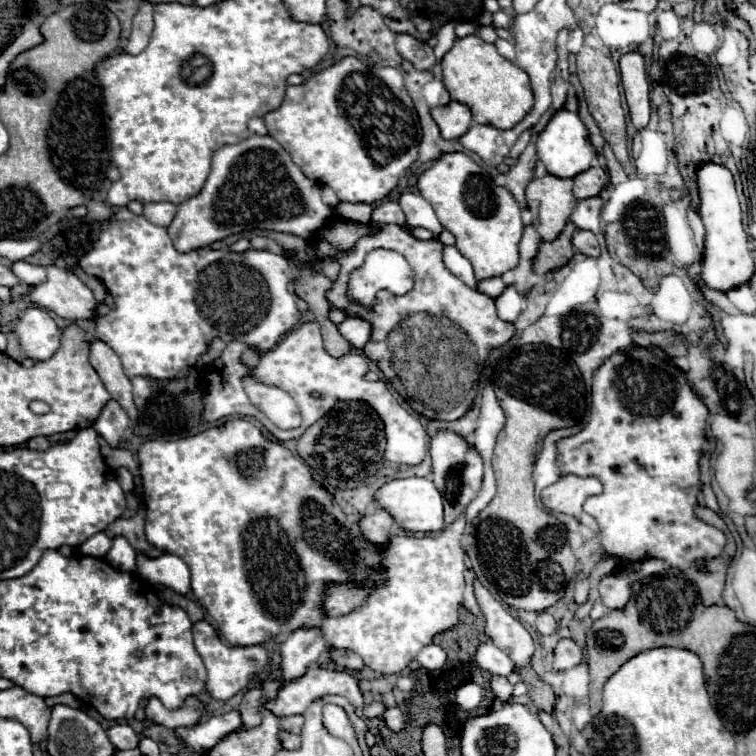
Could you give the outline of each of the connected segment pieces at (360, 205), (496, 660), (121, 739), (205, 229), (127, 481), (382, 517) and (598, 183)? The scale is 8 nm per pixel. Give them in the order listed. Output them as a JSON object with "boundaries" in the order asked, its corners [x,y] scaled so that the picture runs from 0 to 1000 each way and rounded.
{"boundaries":[[[[448,267],[443,272],[443,283],[448,283],[451,288],[459,288],[459,291],[470,291],[470,294],[488,294],[493,275],[496,272],[485,270],[485,267]]],[[[652,849],[636,852],[628,873],[631,873],[631,878],[634,878],[639,886],[644,886],[644,889],[649,889],[649,892],[671,894],[671,892],[676,892],[676,889],[681,886],[681,878],[673,873],[673,868],[671,868],[665,860],[660,860]]],[[[152,958],[142,966],[142,974],[147,979],[147,984],[152,989],[160,992],[171,992],[171,989],[181,989],[184,984],[184,974],[176,968],[176,963],[171,958]]],[[[329,180],[319,190],[295,193],[282,204],[279,228],[266,254],[234,272],[234,283],[221,304],[231,328],[237,333],[250,333],[255,328],[269,328],[282,323],[284,317],[292,317],[298,312],[306,312],[321,304],[335,304],[335,302],[411,315],[425,299],[440,291],[440,286],[443,286],[440,278],[425,265],[422,243],[411,241],[393,222],[393,217],[388,217],[385,206],[377,201],[377,196],[372,196],[372,190],[366,190],[366,185],[361,185],[358,180]]],[[[157,619],[157,622],[152,624],[152,630],[155,630],[157,643],[160,643],[165,651],[173,651],[173,648],[176,648],[176,630],[173,630],[173,624],[171,624],[168,619]]],[[[499,672],[496,680],[480,683],[475,688],[475,698],[478,698],[478,706],[480,706],[483,717],[488,717],[499,725],[507,725],[509,720],[515,720],[520,693],[522,693],[522,688],[509,672]]],[[[784,220],[758,235],[758,241],[761,241],[758,257],[766,265],[779,262],[779,259],[790,259],[798,251],[798,246],[803,243],[803,238],[806,238],[803,228],[795,220]]]]}

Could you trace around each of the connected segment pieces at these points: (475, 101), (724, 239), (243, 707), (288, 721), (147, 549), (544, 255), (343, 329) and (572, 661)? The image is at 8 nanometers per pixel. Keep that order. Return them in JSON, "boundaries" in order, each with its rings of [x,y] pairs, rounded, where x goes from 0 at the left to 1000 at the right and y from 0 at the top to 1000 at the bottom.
{"boundaries":[[[[631,45],[604,50],[599,63],[583,79],[586,108],[597,132],[612,135],[623,143],[626,159],[634,164],[647,164],[655,169],[679,169],[705,140],[705,122],[700,114],[700,101],[665,77],[655,58],[639,56]]],[[[930,214],[919,225],[919,241],[927,262],[925,286],[933,296],[933,331],[930,331],[927,368],[933,370],[935,378],[959,386],[978,378],[980,373],[988,373],[999,360],[988,307],[983,304],[983,288],[980,288],[978,259],[972,251],[972,238],[959,220],[946,214]]],[[[348,902],[340,903],[321,921],[320,929],[316,934],[316,940],[319,942],[320,952],[323,952],[323,959],[313,967],[333,964],[347,955],[347,947],[344,943],[347,905]]],[[[380,947],[380,950],[372,950],[372,966],[377,966],[377,968],[396,971],[398,968],[398,960],[401,960],[401,947]]],[[[187,667],[173,685],[157,685],[155,690],[144,693],[144,698],[139,698],[139,706],[142,706],[144,712],[163,709],[163,712],[168,712],[168,717],[171,717],[184,733],[194,733],[197,738],[208,738],[213,730],[210,730],[208,725],[202,725],[202,722],[192,714],[189,690],[192,690],[192,672],[189,672],[189,667]]],[[[750,294],[745,307],[731,320],[716,320],[710,339],[705,341],[705,360],[708,362],[724,362],[731,354],[739,354],[753,347],[753,341],[761,336],[755,325],[755,310],[761,307],[761,296]]],[[[459,418],[451,429],[448,429],[448,439],[470,458],[470,460],[480,460],[491,444],[491,429],[478,421],[478,418]]],[[[742,844],[734,854],[734,873],[731,884],[734,886],[753,886],[771,876],[771,860],[753,844]]]]}

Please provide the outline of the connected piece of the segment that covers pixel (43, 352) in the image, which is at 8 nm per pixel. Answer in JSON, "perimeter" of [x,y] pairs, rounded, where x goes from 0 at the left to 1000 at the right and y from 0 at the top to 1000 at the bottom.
{"perimeter":[[[36,407],[22,423],[20,439],[25,444],[30,466],[44,476],[62,476],[78,460],[81,437],[67,415],[57,407]]]}

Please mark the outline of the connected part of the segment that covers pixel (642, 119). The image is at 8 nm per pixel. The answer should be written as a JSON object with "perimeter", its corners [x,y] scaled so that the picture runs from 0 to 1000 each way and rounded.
{"perimeter":[[[845,69],[824,71],[819,87],[835,161],[840,169],[853,169],[858,164],[861,140],[858,140],[858,111],[851,74]]]}

